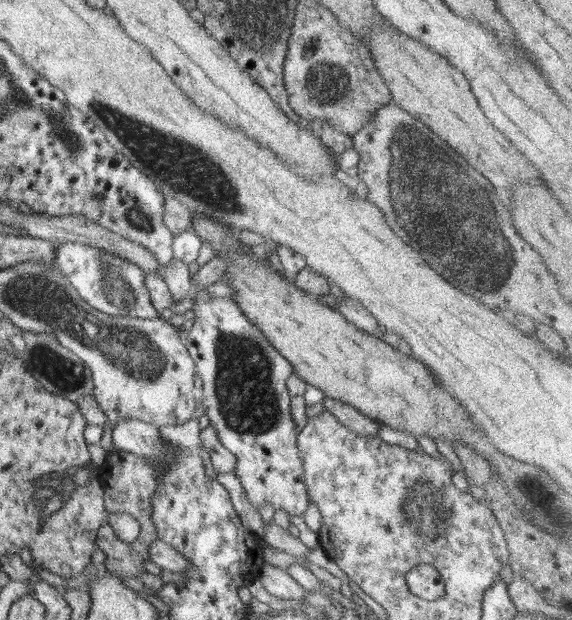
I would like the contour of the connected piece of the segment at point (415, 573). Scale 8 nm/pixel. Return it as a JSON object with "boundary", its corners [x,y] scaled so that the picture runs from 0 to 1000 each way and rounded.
{"boundary":[[[727,911],[712,923],[710,935],[717,955],[741,968],[755,971],[780,958],[776,934],[755,911]]]}

